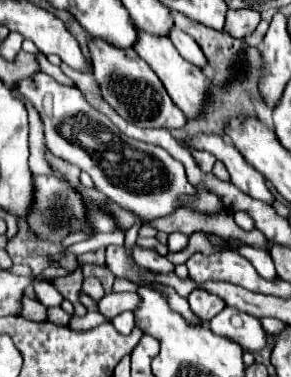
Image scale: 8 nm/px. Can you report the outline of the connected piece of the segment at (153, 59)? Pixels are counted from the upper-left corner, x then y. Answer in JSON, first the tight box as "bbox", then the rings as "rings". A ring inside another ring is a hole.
{"bbox":[134,29,210,119],"rings":[[[136,29],[138,33],[138,39],[134,43],[134,51],[152,67],[152,71],[160,77],[160,81],[164,83],[168,95],[172,97],[172,101],[180,107],[180,111],[188,117],[188,119],[194,119],[198,117],[198,113],[202,111],[202,105],[206,101],[206,93],[208,93],[208,87],[210,87],[210,79],[202,73],[200,67],[192,65],[190,61],[182,59],[182,55],[178,55],[178,51],[174,49],[174,45],[170,43],[168,37],[160,37],[160,35],[152,35],[152,33],[146,33],[142,29]]]}

